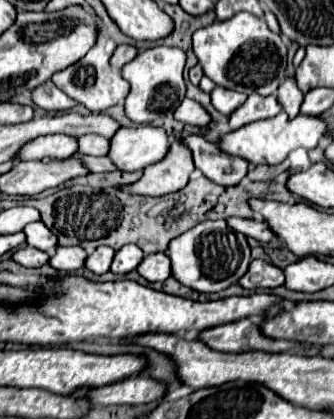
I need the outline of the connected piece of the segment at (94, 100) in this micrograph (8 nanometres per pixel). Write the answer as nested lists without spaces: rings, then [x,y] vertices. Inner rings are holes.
[[[98,33],[98,43],[84,55],[82,61],[74,63],[72,67],[64,69],[64,71],[58,71],[54,77],[52,77],[52,83],[62,89],[66,95],[70,95],[72,99],[76,99],[78,103],[86,105],[92,113],[100,113],[112,105],[118,105],[124,101],[124,97],[128,95],[128,83],[122,79],[120,71],[112,69],[110,67],[110,55],[114,51],[114,41],[106,35],[106,33]]]

